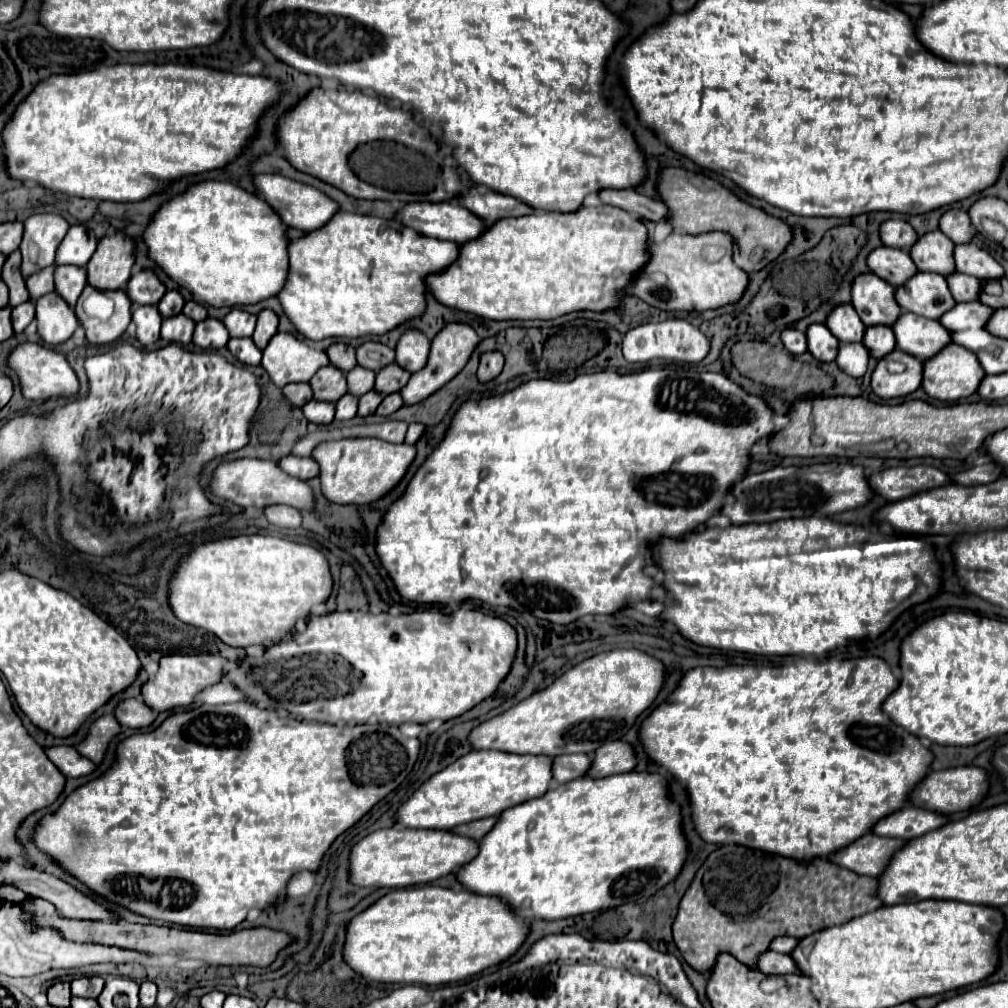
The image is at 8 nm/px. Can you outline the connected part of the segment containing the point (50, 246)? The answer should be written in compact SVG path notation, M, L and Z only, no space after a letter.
M55 213L31 215L25 219L21 251L21 275L29 277L55 263L55 249L63 241L69 223Z

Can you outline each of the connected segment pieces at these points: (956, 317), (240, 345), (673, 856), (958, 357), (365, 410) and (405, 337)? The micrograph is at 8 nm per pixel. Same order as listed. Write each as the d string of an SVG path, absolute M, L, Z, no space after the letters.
M979 301L969 303L955 303L953 309L949 309L939 323L945 325L949 331L963 331L963 329L981 329L985 327L987 319L991 317L993 309L987 305L981 305Z
M245 337L245 339L229 339L227 349L243 365L257 367L259 361L261 361L261 351L255 347L253 339L249 339L249 337Z
M635 771L603 779L583 777L503 811L493 829L479 839L477 857L457 869L457 881L471 893L499 897L521 919L553 921L653 895L677 877L685 863L685 851L679 809L667 799L661 777Z
M949 343L939 353L935 353L933 359L923 361L923 383L921 383L921 387L933 399L957 401L957 399L973 395L983 377L985 377L985 371L981 369L977 357L969 349L955 345L955 343Z
M369 391L363 397L359 397L359 415L365 417L369 413L375 413L377 405L381 403L381 399L383 399L383 395L379 395L377 391Z
M415 327L405 329L397 341L395 361L409 373L419 371L427 363L429 355L429 339Z

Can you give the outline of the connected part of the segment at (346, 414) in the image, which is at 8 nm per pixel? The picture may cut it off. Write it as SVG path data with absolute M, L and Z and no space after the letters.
M345 393L345 397L341 397L337 403L337 413L335 413L335 419L343 421L343 419L351 419L357 415L357 397L353 397L351 393Z

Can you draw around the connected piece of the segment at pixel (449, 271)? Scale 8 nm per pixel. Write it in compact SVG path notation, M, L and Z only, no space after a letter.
M599 205L599 207L581 207L573 213L543 213L543 215L523 215L523 217L509 217L509 219L501 219L495 221L491 225L485 227L485 231L477 237L471 239L463 245L459 245L459 255L457 261L453 261L453 265L445 267L445 271L441 273L433 273L429 277L425 277L425 287L427 291L443 305L453 307L453 309L461 309L485 319L555 319L561 317L565 313L571 311L581 311L581 309L591 309L591 311L603 311L603 309L613 309L619 305L619 295L623 293L625 285L629 283L629 279L633 277L633 273L637 273L643 265L647 257L647 229L643 223L639 223L631 213L621 211L619 207L611 207L611 205Z

